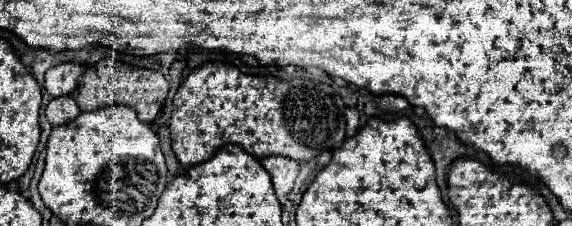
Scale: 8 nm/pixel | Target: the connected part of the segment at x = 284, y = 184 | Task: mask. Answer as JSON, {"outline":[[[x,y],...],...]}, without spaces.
{"outline":[[[269,155],[269,157],[261,159],[261,165],[267,169],[267,173],[273,179],[273,189],[275,189],[277,199],[281,203],[285,203],[289,191],[293,189],[295,177],[299,173],[299,161],[293,161],[289,157],[281,157],[281,155]]]}

